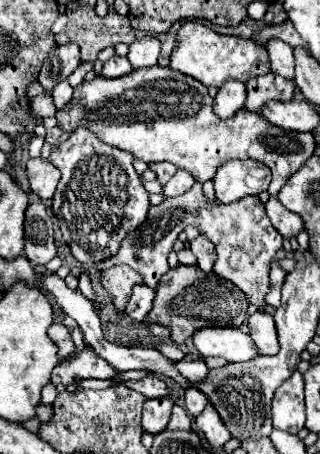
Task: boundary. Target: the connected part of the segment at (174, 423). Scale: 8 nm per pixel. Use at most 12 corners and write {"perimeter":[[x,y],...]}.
{"perimeter":[[174,405],[170,429],[190,429],[192,419],[186,409]]}

